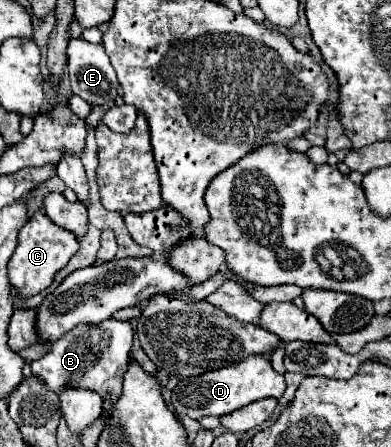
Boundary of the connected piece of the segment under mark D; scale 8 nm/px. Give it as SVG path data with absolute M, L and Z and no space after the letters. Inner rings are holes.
M248 355L248 359L242 359L240 363L208 371L198 377L180 379L180 383L172 391L172 405L176 413L198 419L202 415L226 415L252 401L266 397L280 399L284 391L286 391L284 375L274 371L268 355Z

